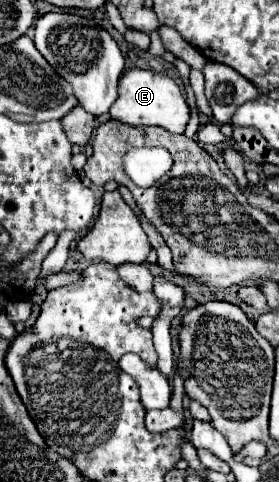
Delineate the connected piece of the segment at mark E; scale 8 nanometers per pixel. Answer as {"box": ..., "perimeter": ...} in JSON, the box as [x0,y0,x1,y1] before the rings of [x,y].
{"box":[110,68,190,134],"perimeter":[[[132,68],[126,70],[118,80],[118,100],[110,108],[112,120],[130,126],[160,126],[172,134],[184,134],[190,120],[190,108],[182,94],[182,88],[168,74],[158,74],[152,70]]]}

